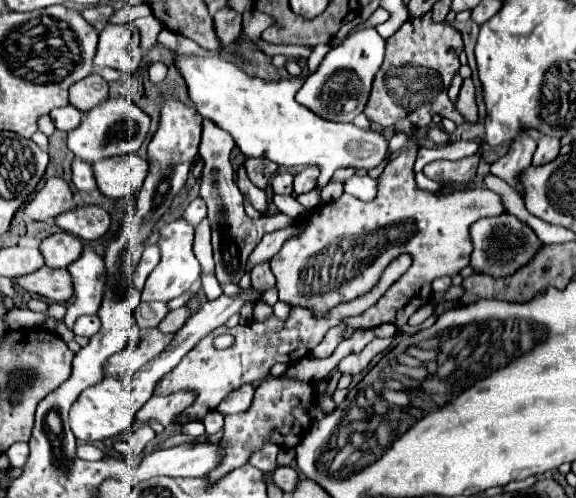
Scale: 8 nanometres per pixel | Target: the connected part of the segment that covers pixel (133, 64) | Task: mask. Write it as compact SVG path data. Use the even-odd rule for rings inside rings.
M108 24L100 32L94 66L116 68L120 72L136 72L142 56L144 54L140 48L140 34L134 24Z

